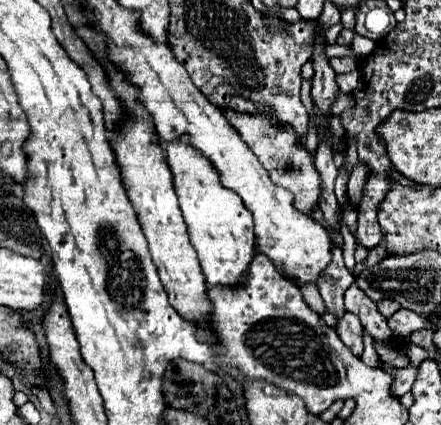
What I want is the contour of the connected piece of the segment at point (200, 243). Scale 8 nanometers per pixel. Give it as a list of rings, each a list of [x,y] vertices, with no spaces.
[[[188,138],[168,142],[166,158],[174,176],[174,190],[178,194],[182,214],[188,224],[190,242],[198,252],[208,284],[222,288],[242,284],[256,254],[252,214],[242,206],[238,194],[232,194],[232,190],[224,190],[224,186],[220,186],[220,174],[212,172],[212,164],[188,146]]]

